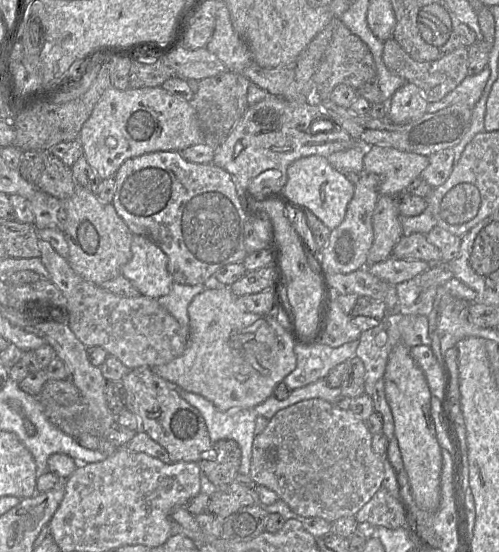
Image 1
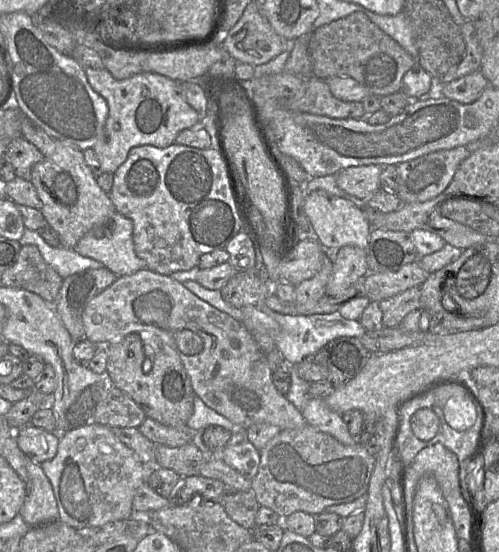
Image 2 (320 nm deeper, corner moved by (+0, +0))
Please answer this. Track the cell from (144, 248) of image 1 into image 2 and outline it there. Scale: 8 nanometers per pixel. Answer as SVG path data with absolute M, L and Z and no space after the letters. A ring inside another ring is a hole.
M117 211L107 222L85 234L73 250L84 257L101 262L117 277L129 276L146 269L146 263L137 256L134 249L133 222Z

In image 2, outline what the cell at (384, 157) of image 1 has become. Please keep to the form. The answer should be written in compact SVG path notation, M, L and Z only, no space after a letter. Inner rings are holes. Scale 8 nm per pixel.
M352 166L336 174L337 186L361 200L368 200L380 187L382 166Z

